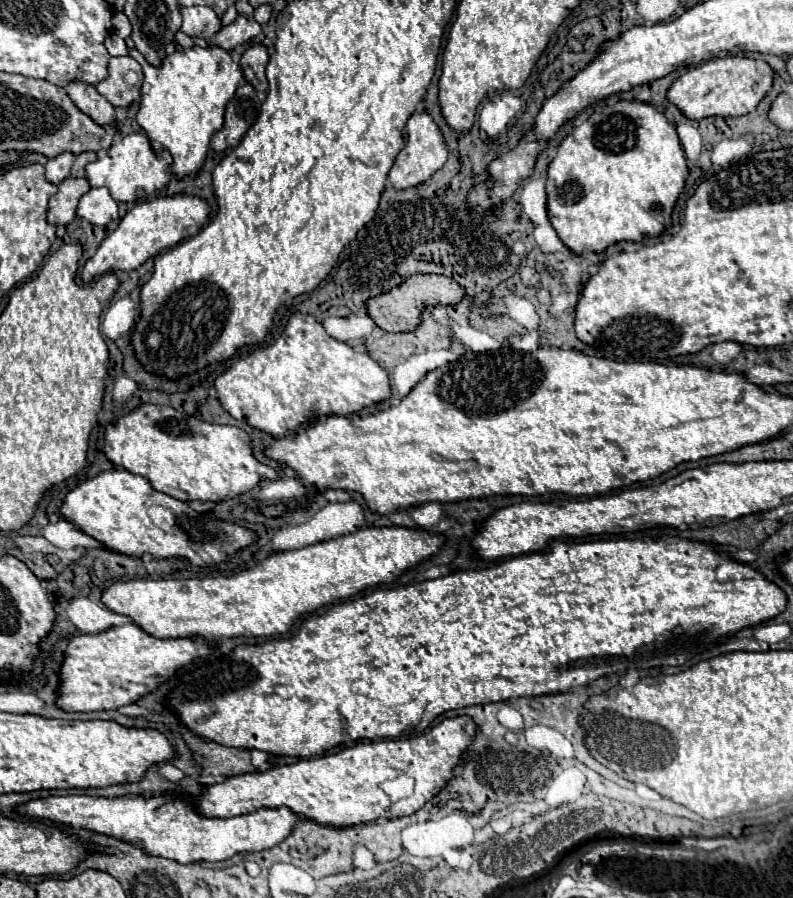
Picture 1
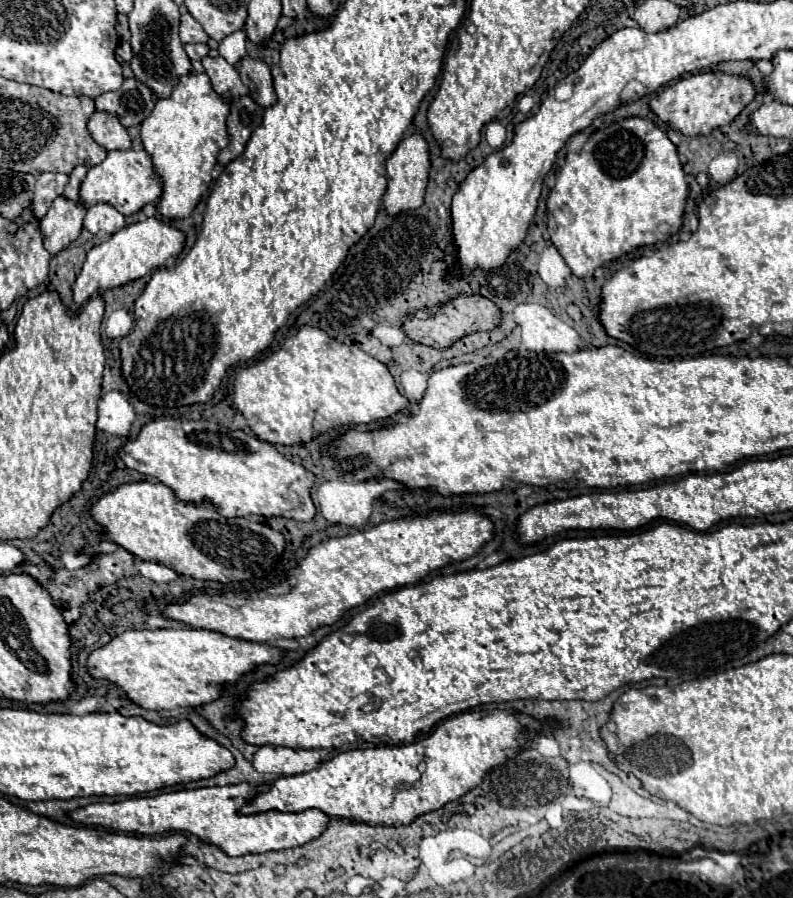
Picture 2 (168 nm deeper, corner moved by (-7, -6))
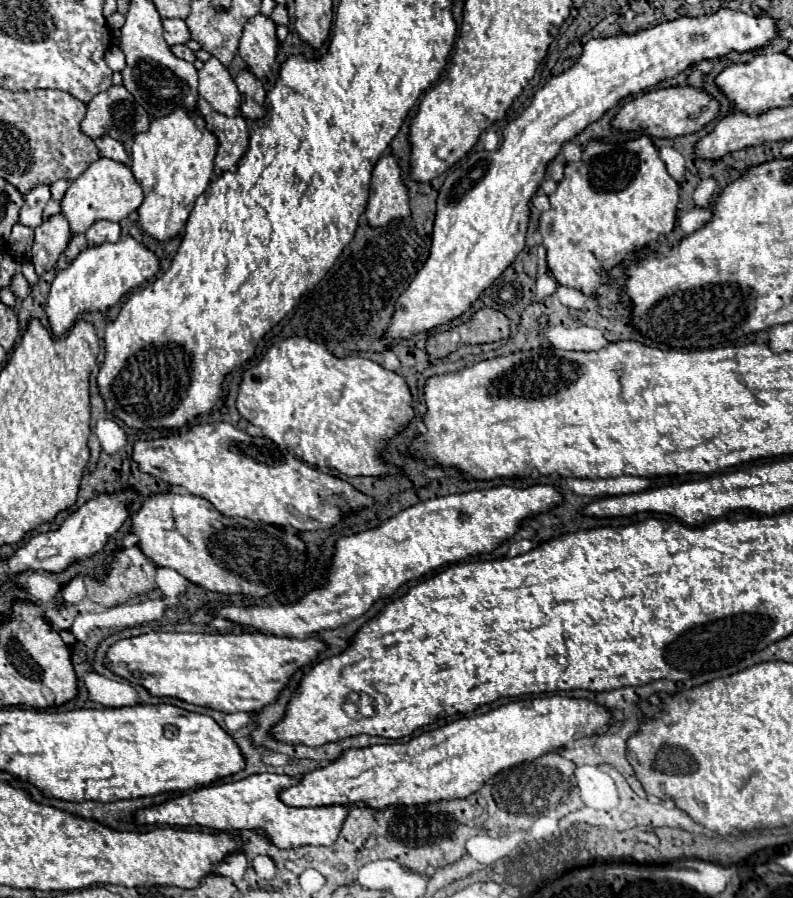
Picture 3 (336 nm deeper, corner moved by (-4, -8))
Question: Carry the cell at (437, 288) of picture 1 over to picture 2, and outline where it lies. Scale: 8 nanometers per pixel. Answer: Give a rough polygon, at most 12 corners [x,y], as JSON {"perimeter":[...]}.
{"perimeter":[[461,296],[435,316],[413,316],[403,332],[445,350],[467,334],[489,332],[499,308]]}

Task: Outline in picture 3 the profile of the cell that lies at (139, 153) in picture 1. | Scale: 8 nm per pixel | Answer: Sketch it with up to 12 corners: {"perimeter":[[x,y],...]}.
{"perimeter":[[98,158],[66,190],[72,234],[144,200],[128,164]]}

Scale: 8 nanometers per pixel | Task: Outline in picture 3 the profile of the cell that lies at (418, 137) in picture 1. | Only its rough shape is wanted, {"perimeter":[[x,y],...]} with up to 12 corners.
{"perimeter":[[384,154],[372,170],[368,224],[410,216],[398,158]]}

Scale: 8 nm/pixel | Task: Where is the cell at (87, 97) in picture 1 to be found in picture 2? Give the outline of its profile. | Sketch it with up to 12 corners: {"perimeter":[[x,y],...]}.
{"perimeter":[[95,112],[89,134],[107,152],[131,148],[115,114]]}

